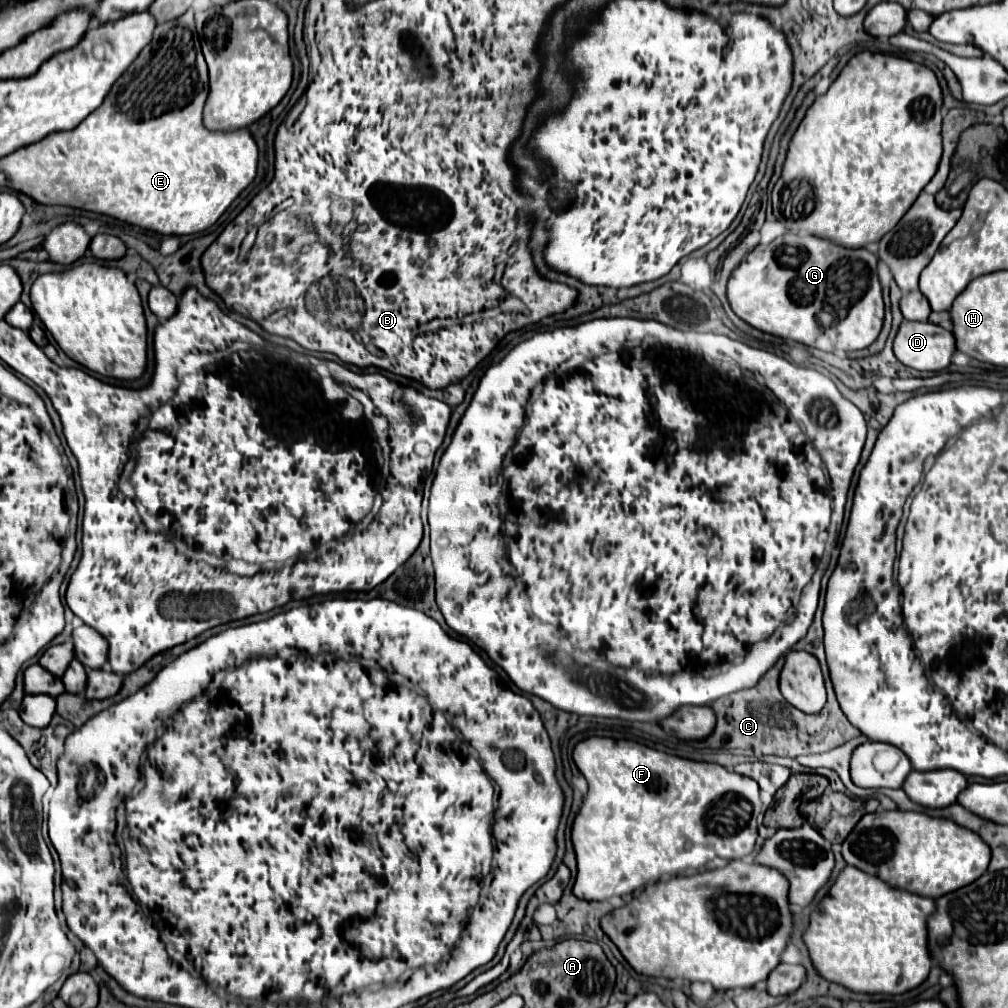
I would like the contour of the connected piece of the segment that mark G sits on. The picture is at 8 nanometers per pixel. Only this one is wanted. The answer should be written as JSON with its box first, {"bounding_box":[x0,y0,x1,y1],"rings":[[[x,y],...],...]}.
{"bounding_box":[727,234,883,352],"rings":[[[783,234],[773,242],[755,246],[733,270],[727,284],[731,310],[753,328],[801,342],[823,352],[851,352],[873,344],[883,326],[883,296],[877,278],[877,256],[865,248],[845,248],[817,236]]]}

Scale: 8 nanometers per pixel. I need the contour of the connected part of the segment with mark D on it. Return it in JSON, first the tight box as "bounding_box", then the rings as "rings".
{"bounding_box":[893,320,953,370],"rings":[[[903,320],[893,340],[895,358],[915,370],[945,370],[951,364],[953,352],[953,334],[931,322]]]}

